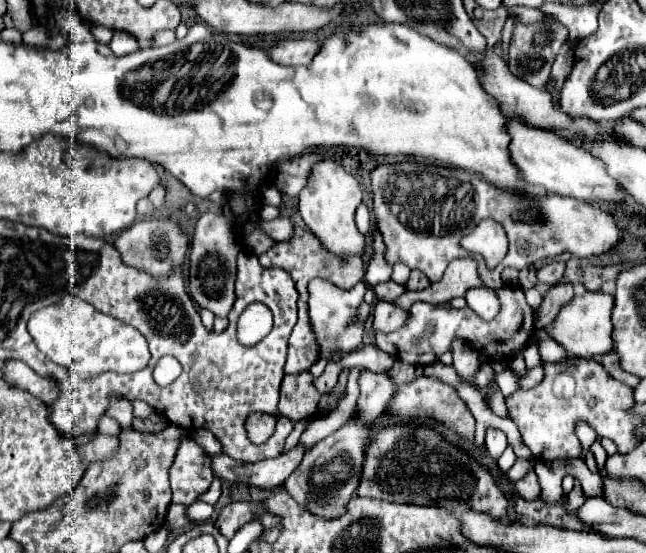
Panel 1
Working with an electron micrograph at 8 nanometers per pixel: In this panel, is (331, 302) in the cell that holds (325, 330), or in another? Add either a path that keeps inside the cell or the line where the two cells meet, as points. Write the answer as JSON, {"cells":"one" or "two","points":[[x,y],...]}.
{"cells":"one","points":[[340,319]]}

